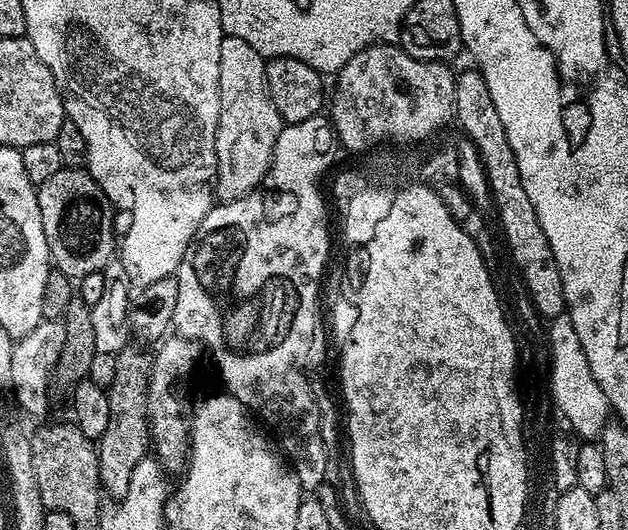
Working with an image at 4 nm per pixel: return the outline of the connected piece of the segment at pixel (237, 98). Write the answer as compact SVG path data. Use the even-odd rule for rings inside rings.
M229 34L222 40L218 88L220 111L216 129L216 180L214 194L229 202L246 195L266 176L274 156L274 144L282 129L282 119L266 84L266 59L246 40Z

